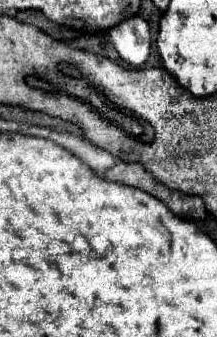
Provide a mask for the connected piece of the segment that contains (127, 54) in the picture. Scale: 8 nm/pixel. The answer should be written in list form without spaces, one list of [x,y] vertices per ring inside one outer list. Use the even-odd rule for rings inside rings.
[[[141,17],[125,19],[117,27],[113,27],[109,35],[119,57],[125,63],[133,65],[135,69],[145,65],[151,53],[151,33],[145,19]]]

